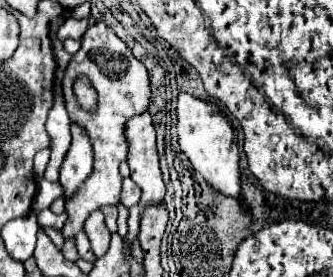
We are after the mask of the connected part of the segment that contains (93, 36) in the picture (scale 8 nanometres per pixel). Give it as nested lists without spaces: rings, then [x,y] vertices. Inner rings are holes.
[[[92,23],[82,37],[82,47],[80,51],[72,57],[68,63],[68,69],[62,79],[62,93],[66,99],[66,109],[72,119],[72,123],[78,123],[82,127],[92,143],[94,149],[94,171],[86,179],[86,183],[80,187],[80,193],[68,201],[68,223],[62,231],[62,235],[68,239],[72,235],[78,235],[86,217],[102,207],[102,205],[118,205],[120,201],[120,185],[122,185],[122,175],[118,171],[120,163],[128,159],[128,147],[126,147],[126,119],[132,119],[134,115],[142,115],[150,107],[150,79],[148,79],[148,69],[144,67],[142,61],[138,61],[128,45],[104,23]],[[78,75],[88,75],[92,85],[96,87],[100,95],[100,105],[96,113],[84,113],[72,93],[72,83]]]

